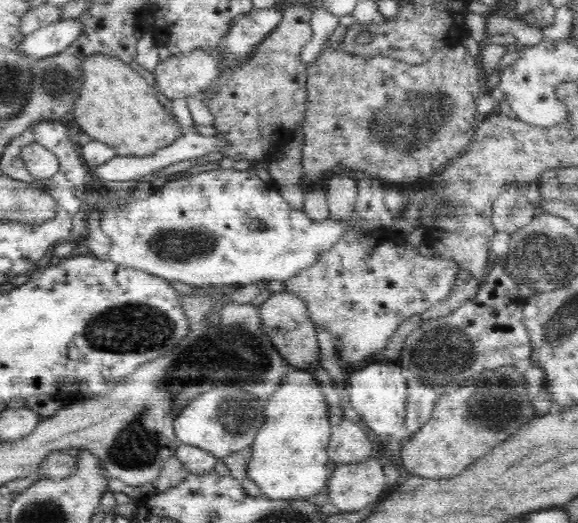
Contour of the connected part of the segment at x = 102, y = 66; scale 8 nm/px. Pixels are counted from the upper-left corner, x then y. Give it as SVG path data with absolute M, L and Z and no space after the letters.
M94 54L82 62L82 73L84 82L80 88L80 96L69 118L72 118L80 131L86 132L91 139L118 149L122 154L144 156L154 154L159 148L176 142L183 135L182 125L160 104L156 99L155 90L130 65L104 54Z

